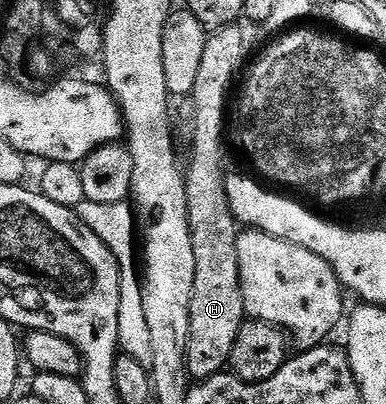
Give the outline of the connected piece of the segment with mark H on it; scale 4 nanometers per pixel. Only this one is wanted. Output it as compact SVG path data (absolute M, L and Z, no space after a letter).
M237 23L227 24L225 28L207 35L204 58L200 58L200 70L196 73L196 86L192 93L194 141L190 144L190 165L185 165L184 175L196 272L190 299L186 372L198 382L218 375L229 365L232 346L236 346L236 334L240 334L240 326L247 319L238 257L240 225L230 209L226 176L222 172L222 127L228 124L226 99L230 96L234 75L238 71L241 73L247 63L246 36L238 27Z

